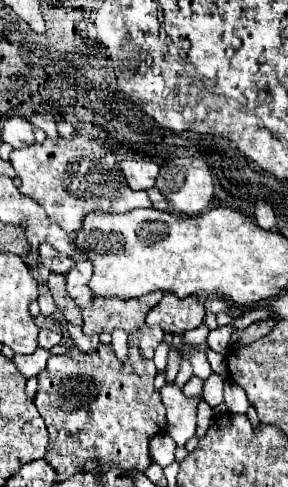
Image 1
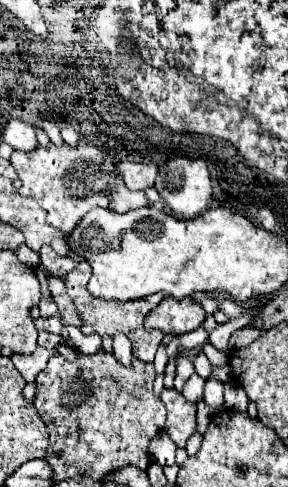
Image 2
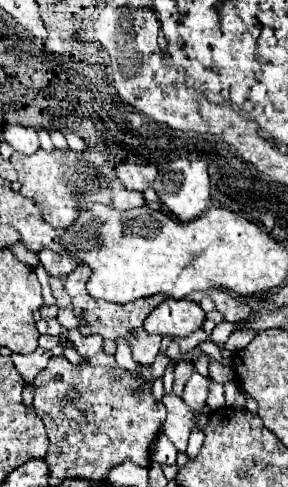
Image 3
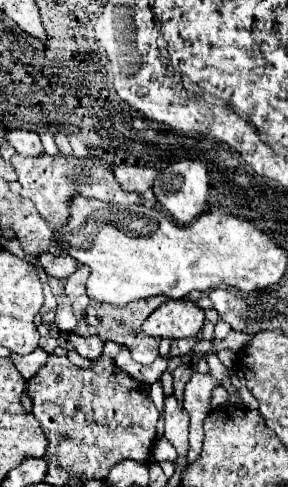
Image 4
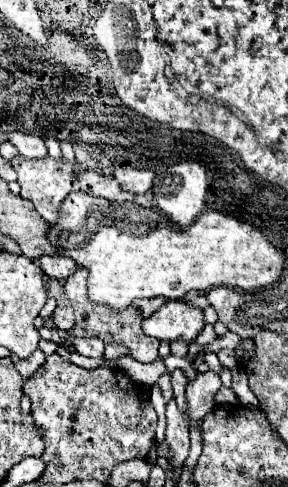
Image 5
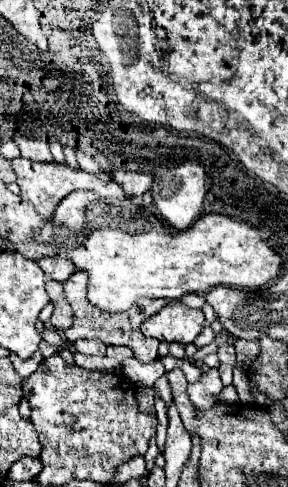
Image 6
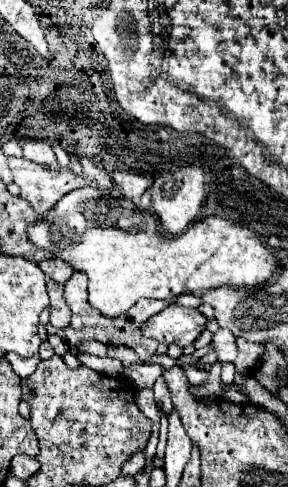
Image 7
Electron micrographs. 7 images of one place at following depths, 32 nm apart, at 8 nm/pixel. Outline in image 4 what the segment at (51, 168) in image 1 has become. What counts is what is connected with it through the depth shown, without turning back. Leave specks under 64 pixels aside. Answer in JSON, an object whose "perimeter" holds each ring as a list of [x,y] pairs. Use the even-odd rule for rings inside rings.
{"perimeter":[[[62,152],[50,156],[50,154],[40,154],[32,158],[24,158],[20,154],[14,154],[10,158],[18,182],[22,184],[22,194],[30,198],[40,216],[52,224],[52,226],[64,226],[70,220],[70,200],[74,196],[84,196],[84,198],[96,198],[102,202],[112,202],[116,208],[130,208],[134,204],[140,204],[142,198],[136,192],[124,192],[120,184],[114,178],[114,172],[100,160],[100,158],[76,158],[76,156],[66,156]],[[60,162],[68,162],[68,168],[62,166]]]}

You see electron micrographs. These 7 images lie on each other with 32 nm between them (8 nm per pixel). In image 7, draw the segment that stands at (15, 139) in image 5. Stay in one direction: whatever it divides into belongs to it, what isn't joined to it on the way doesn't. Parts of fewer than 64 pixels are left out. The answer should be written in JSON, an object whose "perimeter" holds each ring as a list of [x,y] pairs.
{"perimeter":[[[18,140],[18,144],[22,148],[24,158],[28,158],[28,160],[32,160],[36,164],[40,162],[40,164],[46,164],[46,166],[58,166],[50,144],[40,142],[40,140]]]}

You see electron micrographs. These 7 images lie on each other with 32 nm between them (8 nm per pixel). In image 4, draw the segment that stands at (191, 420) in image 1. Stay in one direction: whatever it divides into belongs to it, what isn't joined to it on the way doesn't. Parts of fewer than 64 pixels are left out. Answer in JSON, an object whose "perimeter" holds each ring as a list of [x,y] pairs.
{"perimeter":[[[168,396],[164,400],[166,416],[164,416],[164,436],[170,440],[170,444],[176,448],[178,456],[186,456],[188,452],[188,422],[190,416],[186,408],[176,400],[176,396]]]}

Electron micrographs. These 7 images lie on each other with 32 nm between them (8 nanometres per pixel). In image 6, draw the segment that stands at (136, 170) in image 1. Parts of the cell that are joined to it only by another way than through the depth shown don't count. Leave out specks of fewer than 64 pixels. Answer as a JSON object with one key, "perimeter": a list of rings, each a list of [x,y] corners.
{"perimeter":[[[118,170],[114,174],[116,182],[122,186],[122,190],[130,196],[142,196],[152,186],[152,174],[146,172],[134,172],[134,170]]]}

